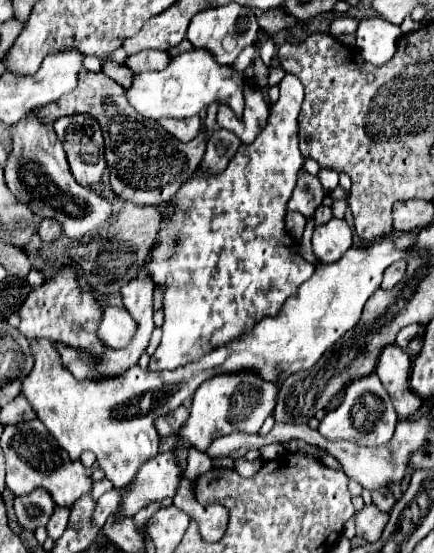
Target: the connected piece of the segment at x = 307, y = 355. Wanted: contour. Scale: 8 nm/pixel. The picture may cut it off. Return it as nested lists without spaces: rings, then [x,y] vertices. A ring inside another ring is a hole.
[[[384,239],[366,249],[352,247],[336,263],[318,265],[314,275],[286,301],[286,307],[282,307],[276,319],[262,319],[262,323],[258,323],[250,335],[238,339],[238,343],[218,347],[218,351],[206,355],[202,361],[188,363],[174,371],[154,373],[134,365],[130,371],[108,381],[78,381],[62,365],[52,341],[30,339],[34,367],[22,377],[20,395],[28,399],[36,417],[68,453],[70,461],[78,461],[84,451],[92,451],[98,459],[102,457],[102,469],[106,469],[108,479],[116,487],[126,485],[144,461],[158,455],[160,437],[154,427],[156,419],[176,411],[186,399],[192,399],[200,383],[220,373],[254,369],[264,379],[274,381],[282,373],[310,369],[332,343],[358,323],[364,303],[380,287],[384,269],[402,257],[404,249],[396,249],[392,239]],[[118,377],[128,377],[128,385]]]

